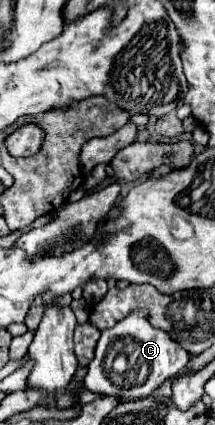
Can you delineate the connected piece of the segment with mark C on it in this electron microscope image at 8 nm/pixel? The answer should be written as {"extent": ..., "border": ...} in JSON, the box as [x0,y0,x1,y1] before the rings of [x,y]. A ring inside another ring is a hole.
{"extent":[84,308,188,400],"border":[[[144,308],[132,310],[124,320],[120,320],[116,326],[102,332],[94,360],[88,364],[88,372],[84,378],[84,386],[92,392],[104,392],[104,394],[116,394],[124,400],[140,400],[146,398],[160,380],[168,380],[172,372],[180,372],[184,364],[188,364],[188,352],[172,340],[164,330],[154,328],[148,322],[148,312]],[[118,354],[128,356],[128,368],[124,372],[114,372],[112,364]]]}

